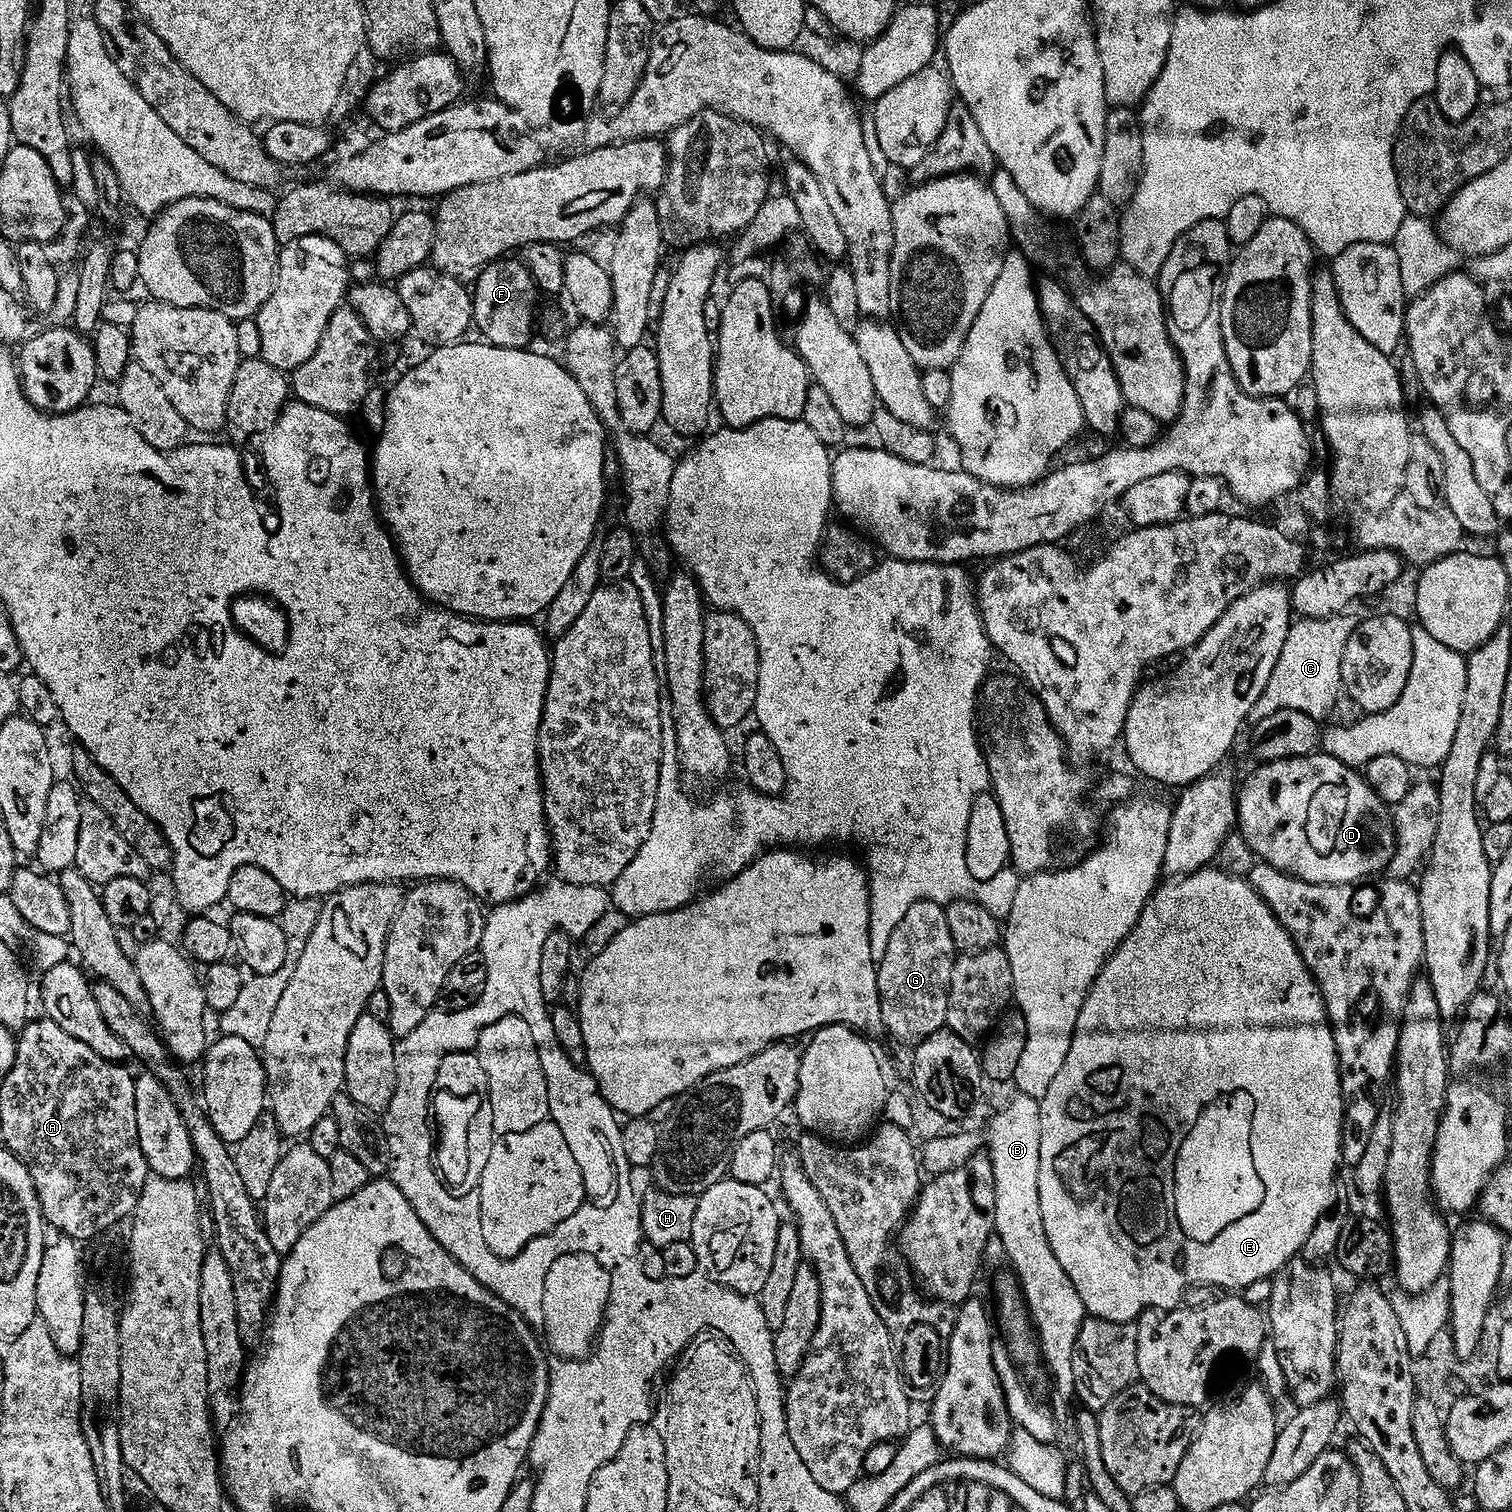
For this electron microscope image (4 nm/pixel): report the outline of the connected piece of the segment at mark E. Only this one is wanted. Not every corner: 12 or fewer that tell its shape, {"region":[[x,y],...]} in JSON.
{"region":[[1161,883],[1040,1101],[1087,1315],[1243,1290],[1334,1202],[1324,995]]}

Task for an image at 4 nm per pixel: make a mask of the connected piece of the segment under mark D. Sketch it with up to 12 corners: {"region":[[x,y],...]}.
{"region":[[1323,754],[1239,785],[1239,831],[1311,884],[1359,885],[1396,850],[1390,808]]}

